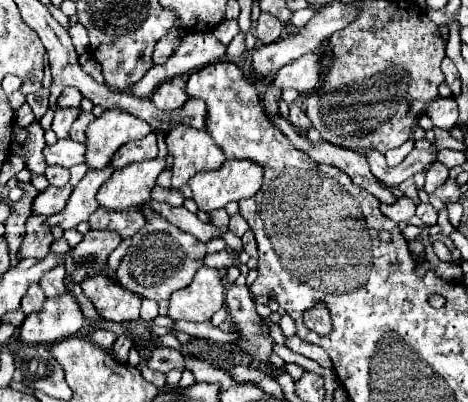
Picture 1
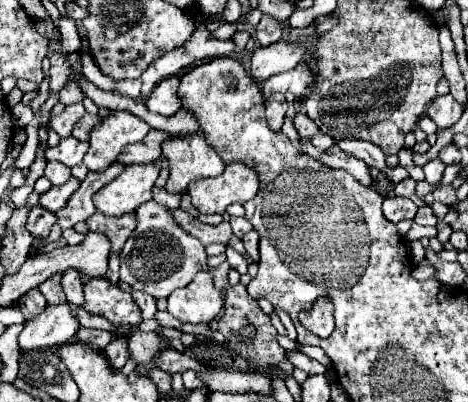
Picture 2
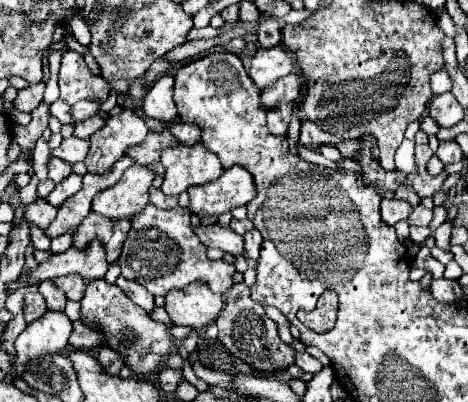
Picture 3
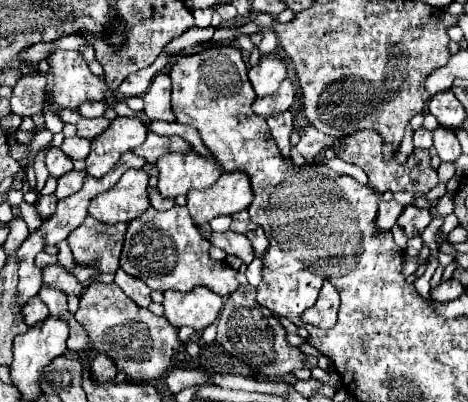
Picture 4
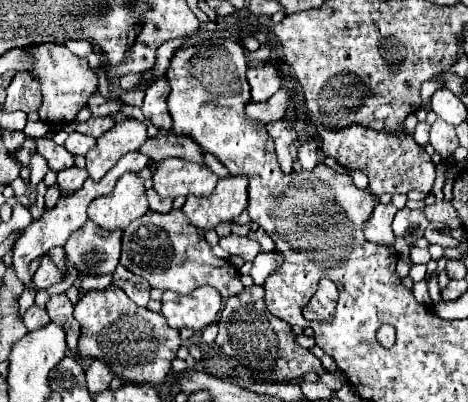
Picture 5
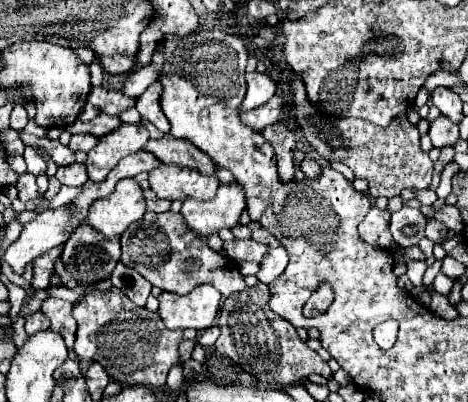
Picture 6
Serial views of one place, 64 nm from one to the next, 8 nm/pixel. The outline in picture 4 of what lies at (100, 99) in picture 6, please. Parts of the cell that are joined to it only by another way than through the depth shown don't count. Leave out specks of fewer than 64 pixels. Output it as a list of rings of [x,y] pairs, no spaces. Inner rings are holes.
[[[84,102],[80,104],[80,108],[76,110],[82,118],[96,118],[102,116],[106,110],[106,102]]]

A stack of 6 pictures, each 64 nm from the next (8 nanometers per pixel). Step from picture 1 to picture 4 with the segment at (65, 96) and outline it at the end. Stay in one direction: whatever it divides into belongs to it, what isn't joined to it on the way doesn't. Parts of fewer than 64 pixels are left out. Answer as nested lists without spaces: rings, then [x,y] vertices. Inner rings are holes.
[[[56,50],[48,56],[50,70],[48,92],[54,94],[54,108],[76,110],[86,100],[104,100],[106,82],[102,76],[94,76],[76,50]]]

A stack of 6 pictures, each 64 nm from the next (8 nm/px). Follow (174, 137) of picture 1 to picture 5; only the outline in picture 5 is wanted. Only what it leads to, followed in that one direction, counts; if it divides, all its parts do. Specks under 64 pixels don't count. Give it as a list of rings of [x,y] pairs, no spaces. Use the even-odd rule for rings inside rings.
[[[168,158],[152,164],[154,190],[166,198],[176,196],[208,196],[218,182],[218,176],[206,166],[180,158]]]

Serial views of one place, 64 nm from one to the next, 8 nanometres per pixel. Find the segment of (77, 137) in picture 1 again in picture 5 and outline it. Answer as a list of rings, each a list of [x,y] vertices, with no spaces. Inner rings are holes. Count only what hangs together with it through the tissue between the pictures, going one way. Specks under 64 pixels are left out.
[[[106,116],[106,118],[90,118],[88,122],[76,124],[76,132],[80,132],[80,134],[90,134],[92,138],[98,138],[98,136],[104,134],[106,130],[110,130],[110,126],[114,126],[114,120],[112,120],[110,116]]]

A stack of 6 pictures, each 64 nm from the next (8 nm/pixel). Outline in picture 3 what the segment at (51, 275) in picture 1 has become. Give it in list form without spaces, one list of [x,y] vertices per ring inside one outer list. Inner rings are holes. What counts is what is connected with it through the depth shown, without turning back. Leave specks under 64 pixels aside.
[[[46,280],[44,284],[38,286],[38,292],[46,298],[46,304],[48,304],[48,310],[64,310],[66,306],[66,296],[64,292],[60,292],[60,288],[56,288],[56,284],[52,284],[52,280]]]

